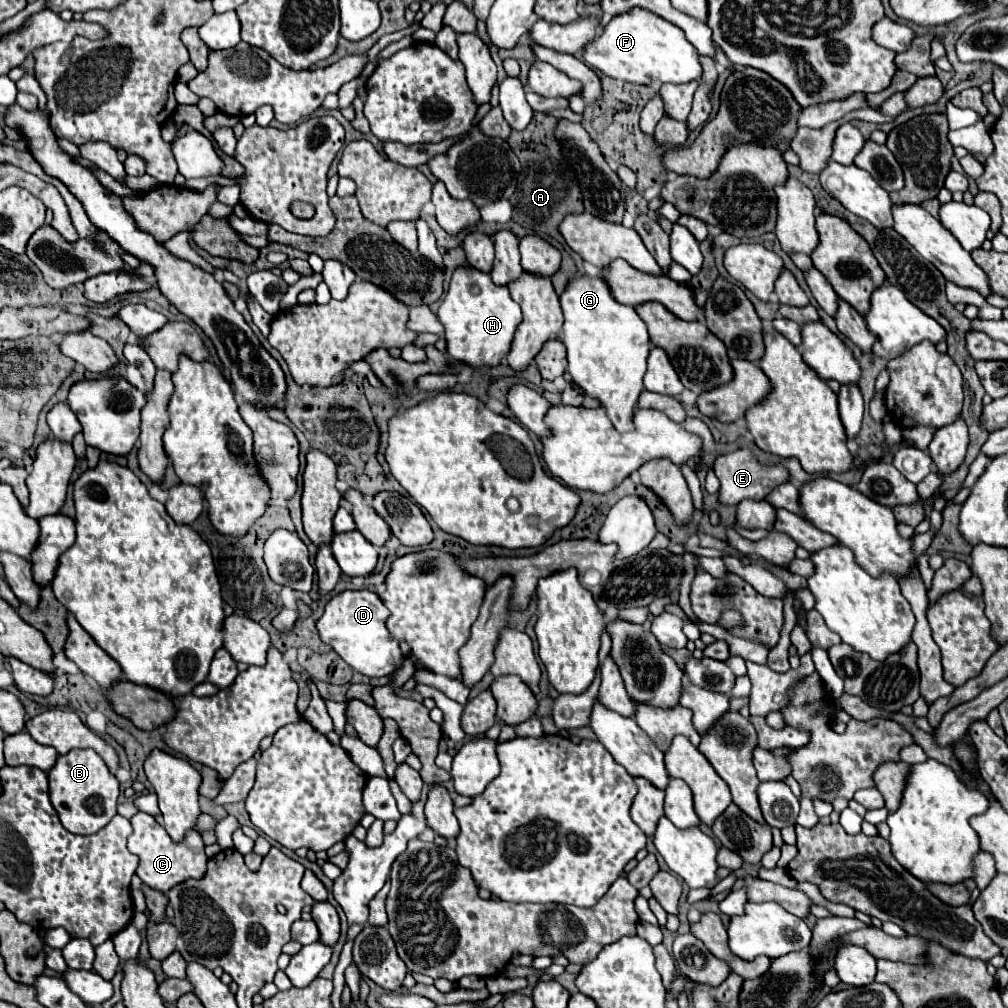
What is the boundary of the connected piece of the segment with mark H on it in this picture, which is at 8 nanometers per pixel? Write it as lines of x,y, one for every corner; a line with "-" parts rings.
463,265
453,271
437,317
445,327
447,351
455,361
463,361
471,367
497,365
501,355
511,347
513,333
521,321
521,307
511,299
507,287
497,287
491,281
489,273

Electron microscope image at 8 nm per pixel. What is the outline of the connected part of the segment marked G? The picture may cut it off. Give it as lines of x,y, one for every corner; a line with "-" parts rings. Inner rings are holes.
601,275
571,277
565,291
559,295
559,301
563,307
563,315
565,315
561,341
567,347
567,361
569,361
567,371
571,373
573,383
579,385
585,395
601,401
601,405
607,409
607,415
611,417
613,425
619,431
633,429
631,415
637,407
637,397
643,391
643,375
647,369
647,355
653,347
653,345
649,345
649,335
647,335
647,327
645,327
643,319
637,315
635,307
621,305
613,299
611,287
607,287
607,281

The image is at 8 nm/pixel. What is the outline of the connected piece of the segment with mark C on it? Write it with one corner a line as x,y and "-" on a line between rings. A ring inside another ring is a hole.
149,813
133,815
131,825
133,825
133,833
129,835
129,851
141,859
137,867
137,875
145,885
165,893
167,889
171,889
177,883
183,883
189,877
199,879
205,875
205,869
207,869
205,843
197,831
187,831
187,835
183,837
183,843
175,843
169,839
167,831
155,821
155,817
151,817

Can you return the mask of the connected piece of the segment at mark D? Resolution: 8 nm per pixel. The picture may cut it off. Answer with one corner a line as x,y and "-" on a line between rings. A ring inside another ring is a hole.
343,591
335,595
327,605
325,613
317,621
317,631
323,643
327,643
349,667
367,677
387,677
391,675
403,661
399,643
389,637
385,627
389,611
381,603
381,599
369,591

